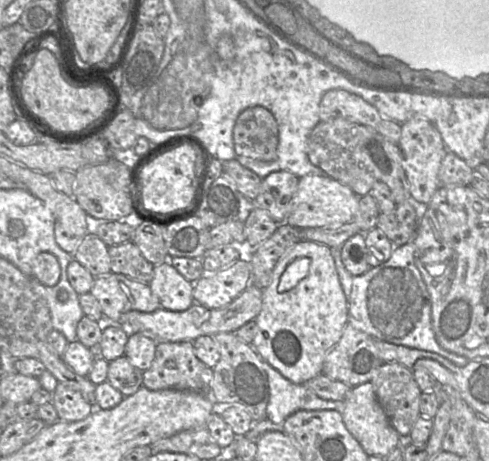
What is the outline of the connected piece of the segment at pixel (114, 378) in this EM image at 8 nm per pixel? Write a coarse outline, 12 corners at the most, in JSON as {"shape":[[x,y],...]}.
{"shape":[[123,355],[107,381],[125,397],[143,386],[143,371]]}

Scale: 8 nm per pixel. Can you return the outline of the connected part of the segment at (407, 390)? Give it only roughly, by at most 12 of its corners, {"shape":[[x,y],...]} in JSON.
{"shape":[[383,363],[370,382],[390,424],[410,435],[420,416],[413,371]]}

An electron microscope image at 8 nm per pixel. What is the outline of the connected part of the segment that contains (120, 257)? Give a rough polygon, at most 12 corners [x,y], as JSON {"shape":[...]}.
{"shape":[[132,240],[108,247],[111,272],[151,282],[155,265]]}

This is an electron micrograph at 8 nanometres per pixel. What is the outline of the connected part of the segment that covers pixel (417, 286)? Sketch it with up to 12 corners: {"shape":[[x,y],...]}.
{"shape":[[413,240],[354,276],[348,320],[375,340],[444,349]]}

